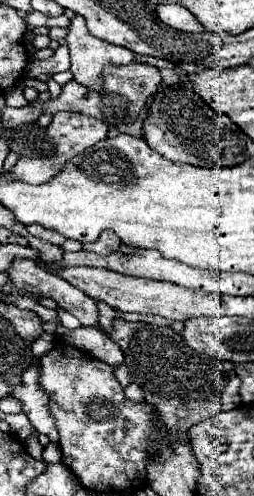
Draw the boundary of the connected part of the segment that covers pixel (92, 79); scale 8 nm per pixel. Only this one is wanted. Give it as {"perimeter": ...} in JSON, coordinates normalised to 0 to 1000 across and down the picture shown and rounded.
{"perimeter":[[[323,32],[299,36],[268,52],[260,89],[276,97],[276,145],[291,161],[346,181],[402,181],[402,141],[417,129],[480,133],[528,121],[528,105],[417,81],[394,81],[354,69]]]}

